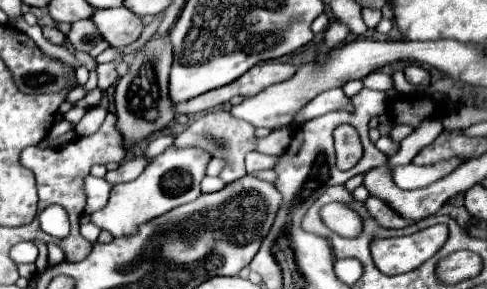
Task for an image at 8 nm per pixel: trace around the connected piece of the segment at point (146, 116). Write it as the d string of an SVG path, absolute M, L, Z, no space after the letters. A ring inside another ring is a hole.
M163 35L155 41L147 41L147 45L135 55L129 73L119 79L115 87L115 115L125 151L133 149L141 139L147 139L155 131L161 131L175 119L175 105L169 97L171 61L171 41L169 35Z

